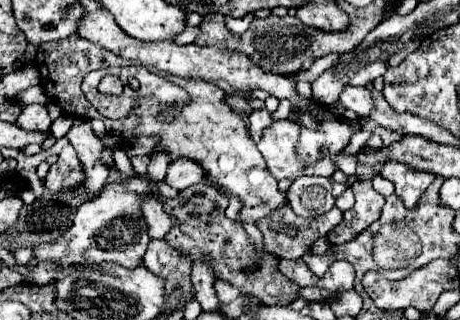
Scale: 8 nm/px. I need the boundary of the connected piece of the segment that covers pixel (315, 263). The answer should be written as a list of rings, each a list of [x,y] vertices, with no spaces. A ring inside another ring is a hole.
[[[334,246],[324,254],[324,256],[316,256],[314,252],[308,250],[308,254],[302,256],[302,260],[310,266],[310,270],[316,274],[316,276],[324,276],[324,272],[328,270],[328,266],[334,262]]]

